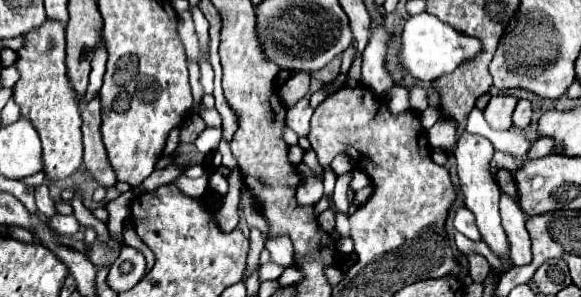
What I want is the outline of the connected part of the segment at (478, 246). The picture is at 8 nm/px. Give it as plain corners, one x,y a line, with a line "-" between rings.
455,233
455,245
457,245
457,249
463,253
463,255
467,255
467,253
479,253
479,255
483,255
488,261
488,263
494,267
498,273
503,273
503,265
499,261
497,255
493,253
486,243
483,241
471,241
471,239
467,239
465,235
461,235
461,233

